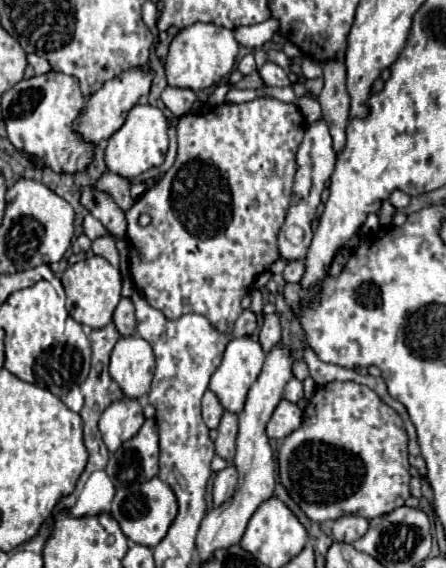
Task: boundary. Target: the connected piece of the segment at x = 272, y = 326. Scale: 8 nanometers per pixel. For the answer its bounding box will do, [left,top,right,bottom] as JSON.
[259,314,281,352]

